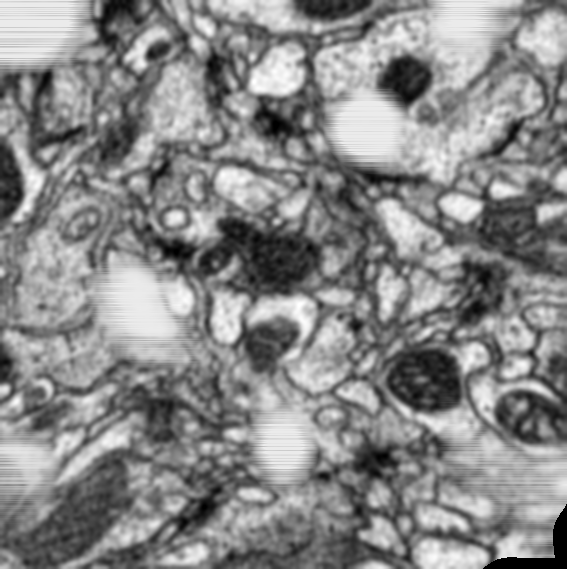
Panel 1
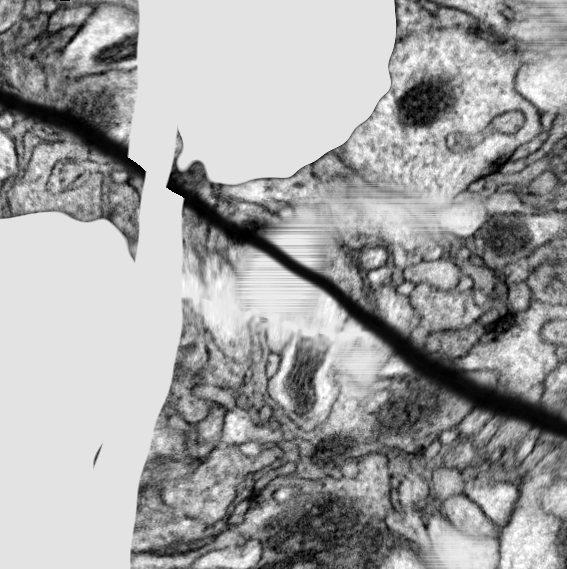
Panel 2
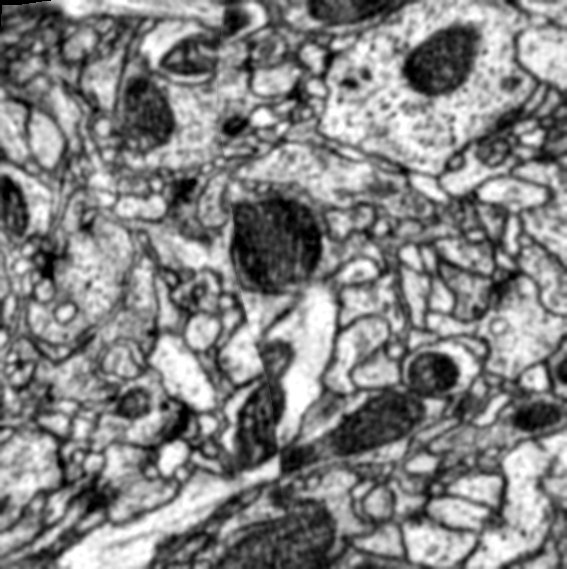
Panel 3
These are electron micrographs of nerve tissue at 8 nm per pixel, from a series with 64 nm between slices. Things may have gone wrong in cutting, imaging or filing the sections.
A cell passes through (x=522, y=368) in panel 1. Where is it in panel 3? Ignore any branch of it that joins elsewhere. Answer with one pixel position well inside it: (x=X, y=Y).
(x=536, y=379)

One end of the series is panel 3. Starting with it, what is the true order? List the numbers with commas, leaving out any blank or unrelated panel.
3, 2, 1

